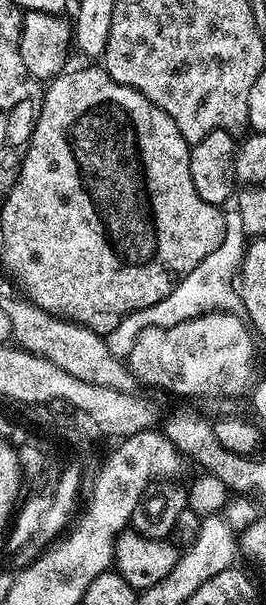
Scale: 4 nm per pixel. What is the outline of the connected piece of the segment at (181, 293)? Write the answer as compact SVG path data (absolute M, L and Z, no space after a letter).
M227 207L225 213L224 242L220 242L220 246L216 250L212 250L214 256L208 254L208 258L204 258L206 268L200 268L196 265L159 304L128 314L120 322L120 326L116 326L116 330L105 333L104 339L112 354L119 358L129 357L132 346L146 328L167 328L168 326L176 326L176 322L184 322L193 316L202 316L205 312L242 308L239 289L236 287L236 277L242 266L242 258L248 245L248 235L241 226L237 207Z

